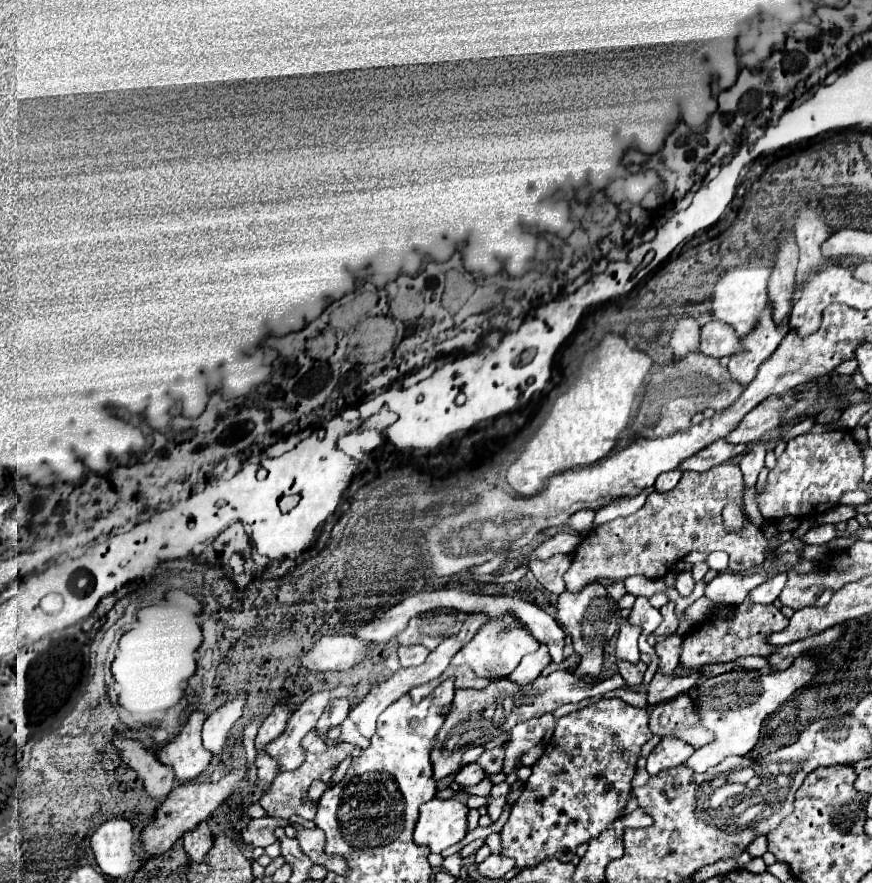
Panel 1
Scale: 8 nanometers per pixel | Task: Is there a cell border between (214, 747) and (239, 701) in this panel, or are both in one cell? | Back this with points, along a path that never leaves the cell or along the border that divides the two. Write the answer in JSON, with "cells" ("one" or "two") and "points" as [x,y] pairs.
{"cells":"one","points":[[223,724]]}

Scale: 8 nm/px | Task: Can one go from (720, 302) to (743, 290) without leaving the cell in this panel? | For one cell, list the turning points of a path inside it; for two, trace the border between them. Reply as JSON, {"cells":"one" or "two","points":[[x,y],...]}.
{"cells":"one","points":[[734,302]]}

